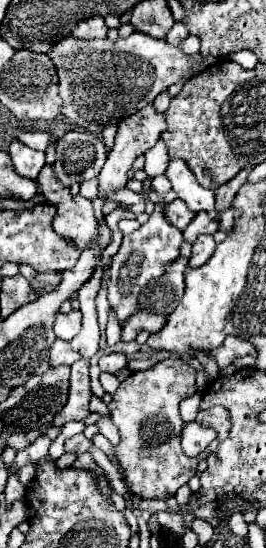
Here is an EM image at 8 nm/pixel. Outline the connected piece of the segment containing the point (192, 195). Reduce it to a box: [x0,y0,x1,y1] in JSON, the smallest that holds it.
[166,159,218,219]

